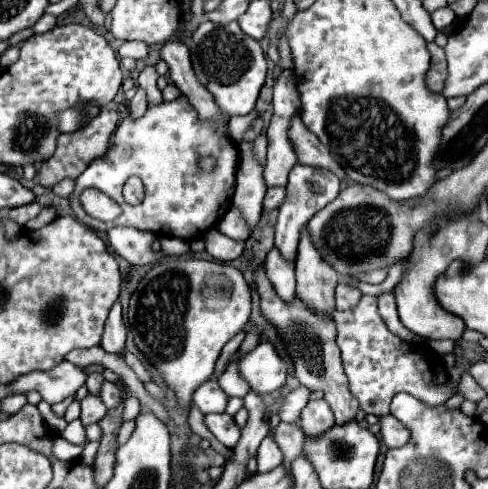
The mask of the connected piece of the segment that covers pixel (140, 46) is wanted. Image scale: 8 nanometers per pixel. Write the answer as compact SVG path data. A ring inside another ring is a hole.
M126 41L120 47L118 53L120 53L120 57L134 57L138 61L138 59L148 57L148 43L142 43L142 41Z

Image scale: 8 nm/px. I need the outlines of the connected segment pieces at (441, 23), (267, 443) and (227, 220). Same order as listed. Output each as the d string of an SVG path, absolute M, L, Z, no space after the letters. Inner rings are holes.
M450 7L436 9L436 13L432 13L432 23L434 23L434 27L436 27L438 31L444 29L444 27L448 27L448 25L452 25L454 19L456 19L456 15L454 15L454 11L452 11Z
M266 437L258 447L258 473L268 473L282 463L282 451L272 437Z
M230 209L224 219L218 223L218 231L236 239L236 241L246 241L248 239L248 229L246 229L246 223L244 219L240 217L240 213L236 209Z

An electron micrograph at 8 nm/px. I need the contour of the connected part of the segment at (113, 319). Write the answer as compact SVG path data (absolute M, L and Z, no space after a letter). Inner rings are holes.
M116 301L106 319L106 327L104 327L100 345L108 353L120 353L124 349L124 341L126 341L126 327L122 321L122 305L120 305L120 301Z

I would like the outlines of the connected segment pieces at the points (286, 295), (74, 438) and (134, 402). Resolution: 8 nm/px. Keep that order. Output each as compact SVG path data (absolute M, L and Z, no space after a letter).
M274 247L268 257L266 257L266 275L272 281L276 293L290 303L296 295L296 279L294 279L294 261L284 261L284 257L280 257L280 251Z
M76 419L72 423L68 423L68 427L62 431L62 437L70 443L86 443L86 435L84 435L84 425Z
M129 396L125 402L122 420L134 420L141 411L140 402L135 396Z

